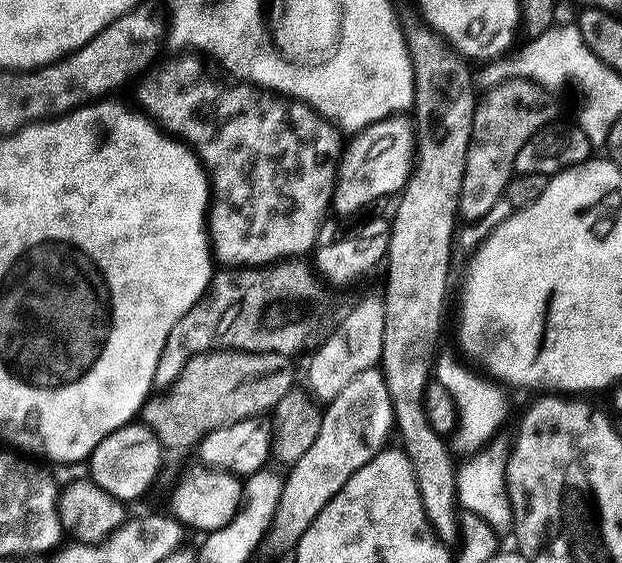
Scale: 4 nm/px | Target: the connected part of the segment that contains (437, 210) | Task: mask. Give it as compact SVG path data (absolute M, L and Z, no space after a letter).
M403 17L401 24L403 26L403 39L407 43L407 53L411 56L411 66L413 67L413 75L415 76L415 104L413 106L414 118L418 121L421 128L421 146L417 155L417 162L415 168L412 168L411 177L407 184L403 186L401 192L398 194L399 206L395 209L395 218L390 218L389 224L391 226L391 238L387 244L387 255L385 258L386 264L389 265L387 273L387 293L383 300L385 307L385 339L381 343L381 359L379 365L387 390L389 391L389 399L391 400L391 411L393 414L393 425L397 430L397 437L401 442L401 448L407 454L409 463L413 463L413 471L417 475L417 487L421 491L421 501L425 507L427 518L431 526L435 528L435 534L439 540L444 543L451 543L456 540L458 536L458 522L457 522L457 494L455 492L455 474L457 472L457 461L454 461L452 450L449 448L448 442L444 440L441 434L434 429L429 423L429 419L425 415L423 407L423 391L427 386L428 381L433 377L433 362L436 360L437 352L435 353L435 344L439 341L439 332L443 329L443 304L447 301L447 276L451 273L451 240L455 237L455 217L459 213L459 196L461 195L461 187L463 186L463 176L465 175L465 163L467 162L467 152L469 151L469 139L471 138L471 128L473 127L473 115L475 114L475 106L477 104L477 85L473 80L473 69L469 64L468 58L464 57L450 41L447 41L442 34L438 33L436 29L431 28L430 25L424 23L422 20L416 19L414 21L411 17Z

